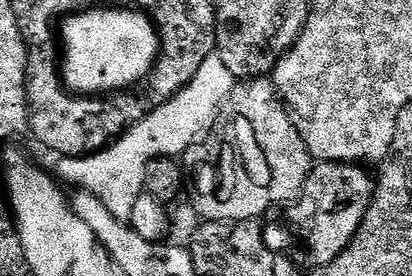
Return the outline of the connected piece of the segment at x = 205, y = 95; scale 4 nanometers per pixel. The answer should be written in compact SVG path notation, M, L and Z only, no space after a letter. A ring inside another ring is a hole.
M212 54L201 62L200 69L197 70L196 76L180 92L176 93L171 100L156 109L155 112L140 121L138 124L131 126L118 137L117 142L110 148L104 147L102 150L93 153L91 156L69 156L58 161L59 172L71 184L76 184L76 189L91 192L105 204L105 207L113 218L124 222L130 221L133 214L133 206L139 201L139 197L144 195L145 189L145 166L149 166L151 160L156 160L159 156L168 158L182 157L184 152L191 149L194 144L204 134L211 131L219 120L219 109L227 101L227 95L234 90L237 83L237 77L221 62L217 54Z

